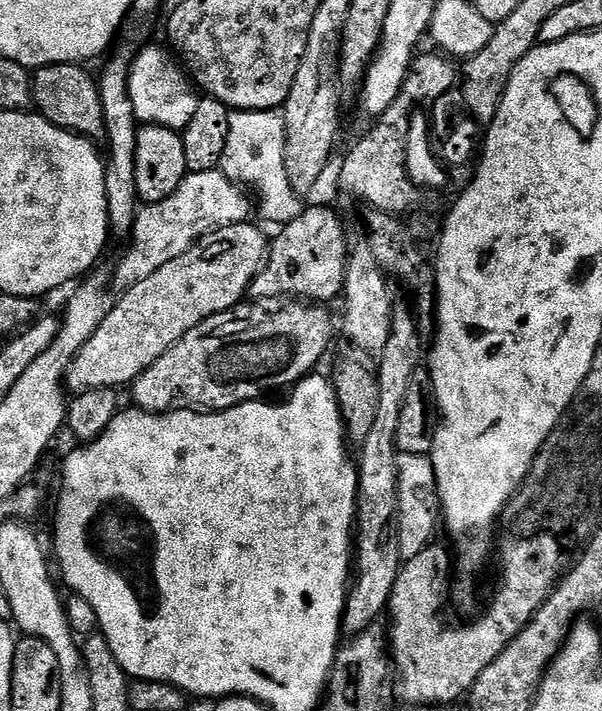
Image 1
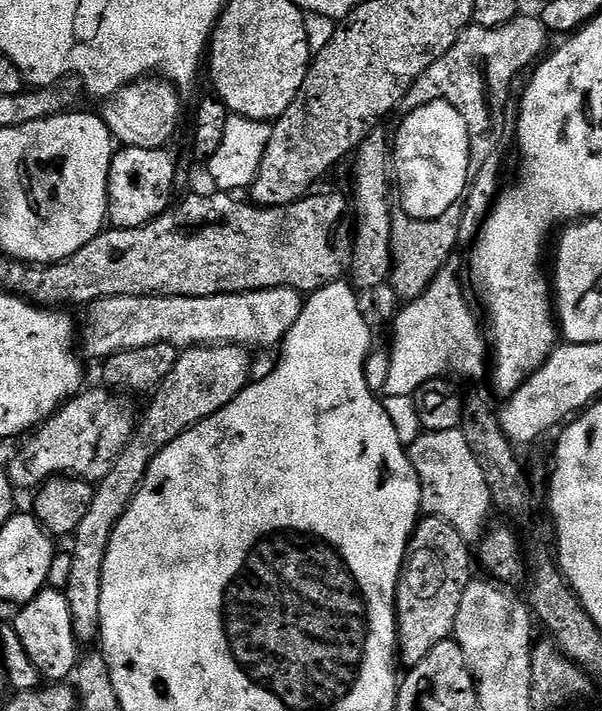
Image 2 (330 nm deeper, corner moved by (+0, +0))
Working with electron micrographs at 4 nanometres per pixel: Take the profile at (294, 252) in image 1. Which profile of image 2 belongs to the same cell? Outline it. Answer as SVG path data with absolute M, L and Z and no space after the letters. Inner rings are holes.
M214 344L183 349L177 355L174 370L170 370L170 374L166 374L166 378L161 380L159 388L151 393L149 400L152 401L149 402L148 409L142 412L135 432L128 439L127 446L122 450L122 454L118 454L118 458L110 466L110 474L106 474L106 478L102 478L95 485L94 498L90 501L90 506L86 510L86 515L82 518L82 523L70 540L70 543L72 543L70 553L73 561L66 595L70 602L70 622L74 626L74 638L77 645L92 646L100 639L102 566L106 562L106 550L110 546L110 538L114 534L122 514L126 514L130 502L136 496L137 490L142 486L150 462L154 462L154 458L158 458L158 454L162 454L162 450L166 450L166 446L170 446L170 442L174 442L174 438L178 438L198 422L202 422L206 418L210 418L218 410L222 410L222 406L229 404L243 388L248 387L250 383L248 375L252 372L252 360L248 355L250 355L249 349L239 344Z

